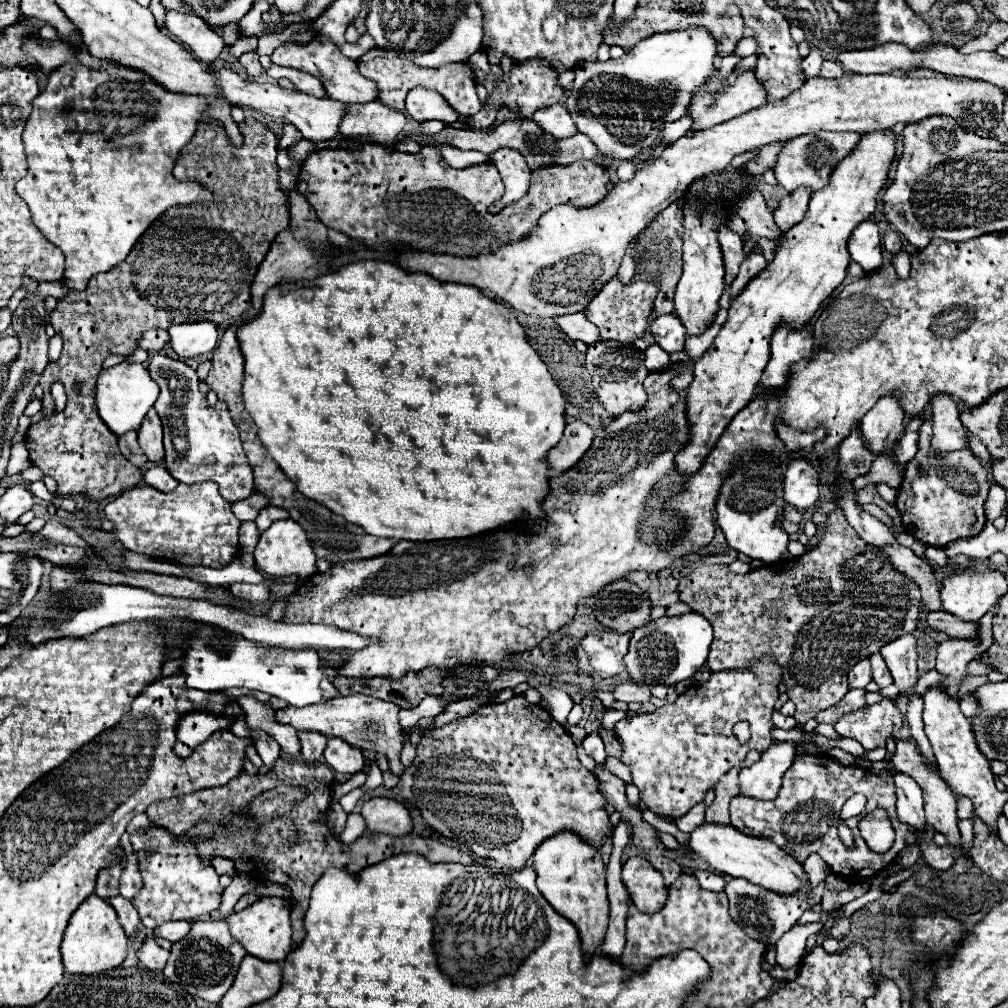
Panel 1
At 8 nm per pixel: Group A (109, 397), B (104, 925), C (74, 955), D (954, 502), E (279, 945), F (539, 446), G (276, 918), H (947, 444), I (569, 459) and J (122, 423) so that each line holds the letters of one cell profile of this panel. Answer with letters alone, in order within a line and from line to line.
A J
B C
D
E G
F
H
I

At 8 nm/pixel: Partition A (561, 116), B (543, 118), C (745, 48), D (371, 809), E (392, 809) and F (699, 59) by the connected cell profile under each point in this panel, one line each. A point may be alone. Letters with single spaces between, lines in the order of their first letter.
A B
C
D E
F

